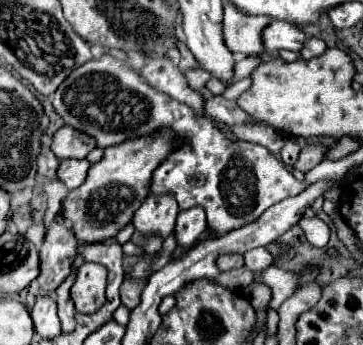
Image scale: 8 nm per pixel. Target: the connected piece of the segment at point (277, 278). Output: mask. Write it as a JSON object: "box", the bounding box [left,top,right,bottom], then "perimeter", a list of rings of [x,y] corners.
{"box":[263,266,299,310],"perimeter":[[[269,266],[263,272],[263,282],[273,290],[273,298],[271,298],[269,308],[277,310],[283,304],[283,300],[295,292],[297,280],[299,280],[299,276],[295,272],[285,272],[285,270],[279,270],[275,266]]]}

